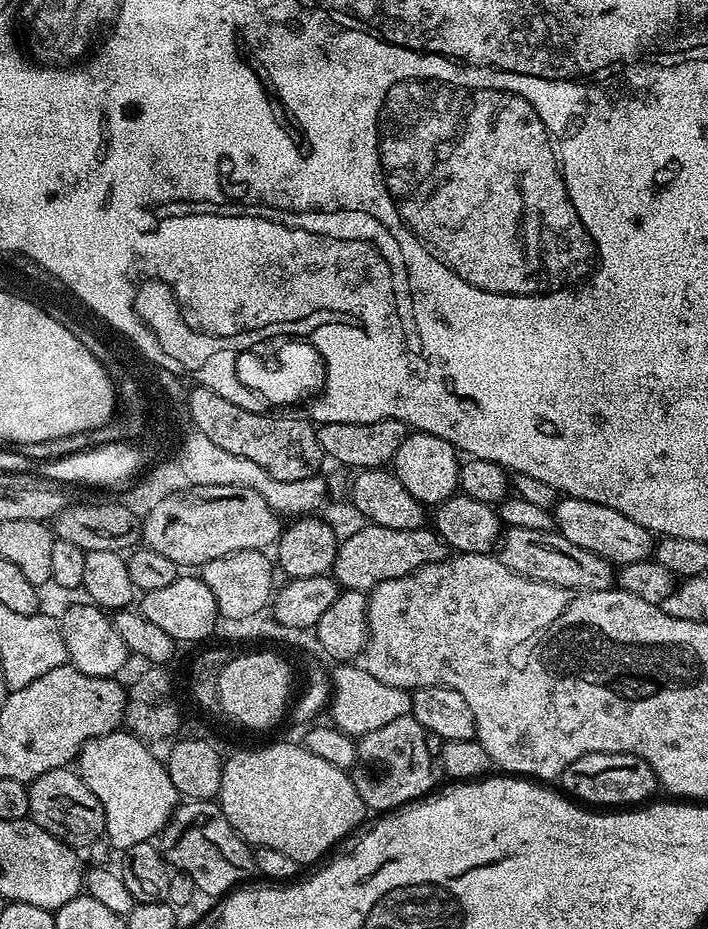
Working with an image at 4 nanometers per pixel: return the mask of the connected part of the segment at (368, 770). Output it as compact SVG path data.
M411 714L402 718L394 718L394 722L386 722L386 726L378 726L378 730L356 740L356 766L351 769L350 775L365 809L395 810L433 791L432 783L436 780L436 772L438 776L438 756L431 742L433 743L430 733Z

